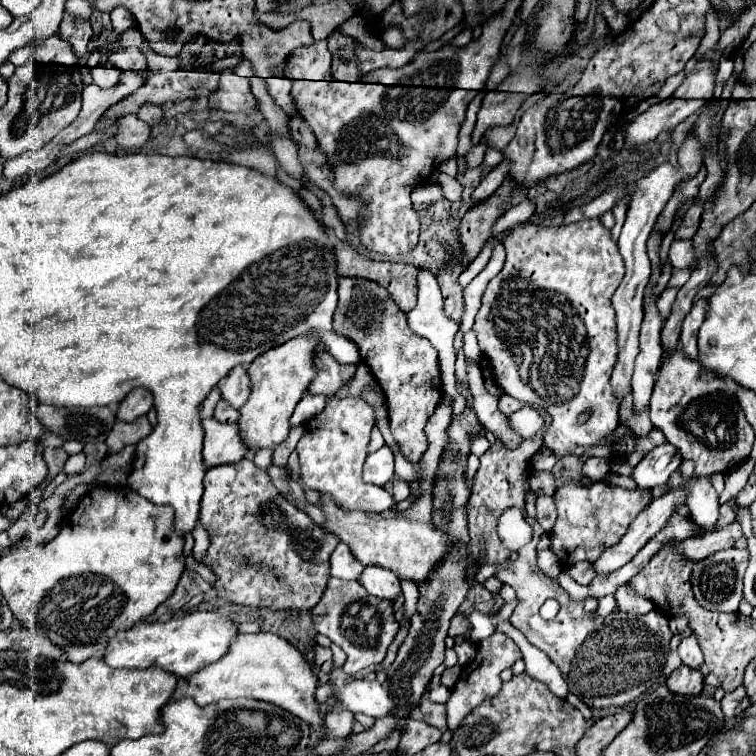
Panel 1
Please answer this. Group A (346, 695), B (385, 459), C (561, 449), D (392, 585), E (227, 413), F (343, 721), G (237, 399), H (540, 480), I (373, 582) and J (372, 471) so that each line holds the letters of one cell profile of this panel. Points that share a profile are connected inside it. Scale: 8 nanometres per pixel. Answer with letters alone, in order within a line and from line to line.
A
B J
C
D I
E
F
G
H

